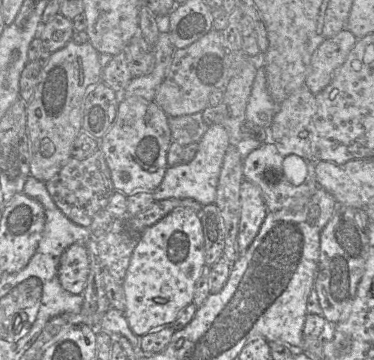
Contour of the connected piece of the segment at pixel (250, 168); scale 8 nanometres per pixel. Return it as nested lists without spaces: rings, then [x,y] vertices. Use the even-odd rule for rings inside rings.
[[[265,142],[252,151],[245,159],[243,159],[243,176],[244,179],[254,183],[260,190],[262,198],[269,212],[275,212],[287,207],[303,207],[320,188],[315,175],[315,166],[317,162],[305,160],[307,164],[307,176],[303,183],[294,186],[287,181],[283,173],[284,158],[277,151],[276,146],[272,142]]]

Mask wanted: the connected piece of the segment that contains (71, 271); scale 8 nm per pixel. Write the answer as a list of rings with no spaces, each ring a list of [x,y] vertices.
[[[83,244],[70,245],[61,255],[58,278],[61,286],[72,294],[82,294],[88,279],[89,256]]]

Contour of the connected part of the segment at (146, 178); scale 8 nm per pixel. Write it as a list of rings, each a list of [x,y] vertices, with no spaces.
[[[138,96],[120,97],[117,116],[99,140],[116,191],[126,196],[135,191],[154,192],[168,168],[167,155],[172,143],[168,116],[156,104]]]

